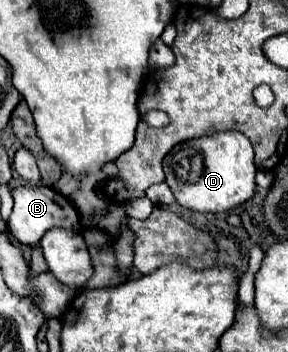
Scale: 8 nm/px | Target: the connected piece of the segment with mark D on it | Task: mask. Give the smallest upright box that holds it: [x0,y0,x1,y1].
[163,131,255,213]

